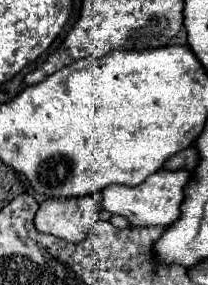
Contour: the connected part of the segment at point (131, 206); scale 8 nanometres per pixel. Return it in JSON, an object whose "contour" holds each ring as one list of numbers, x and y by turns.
{"contour":[[157,170,155,174,151,174,143,184,139,186,121,186,121,184,113,184,107,186,101,194,103,194,103,210,107,210,109,214,119,214,125,216,129,220,131,226,169,226,179,218,179,206,185,198,183,190,185,184,189,182,191,174,185,170]]}

